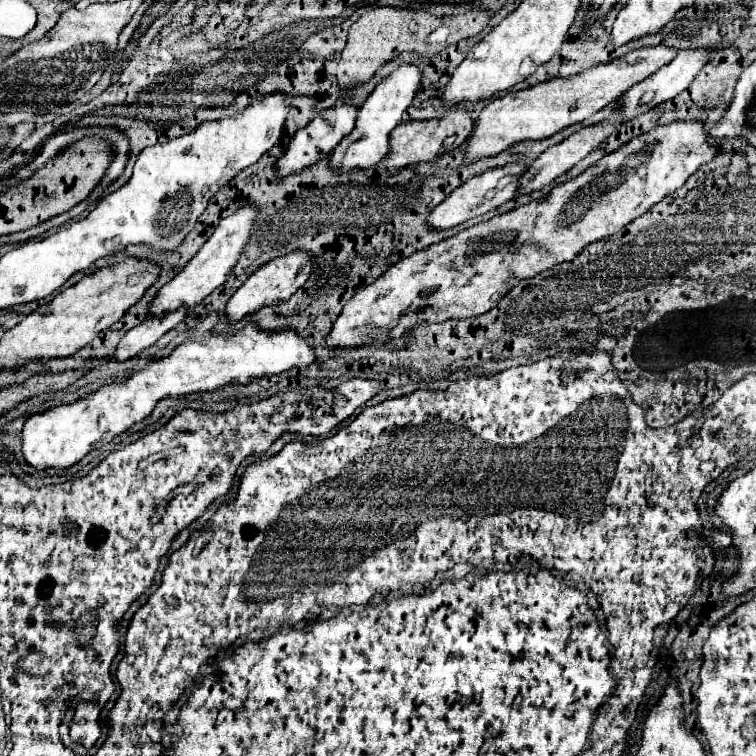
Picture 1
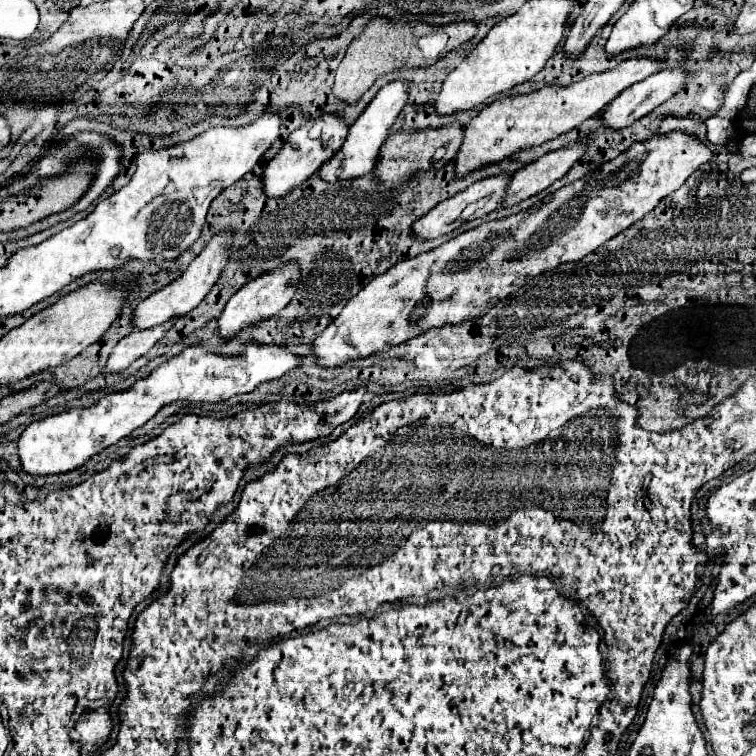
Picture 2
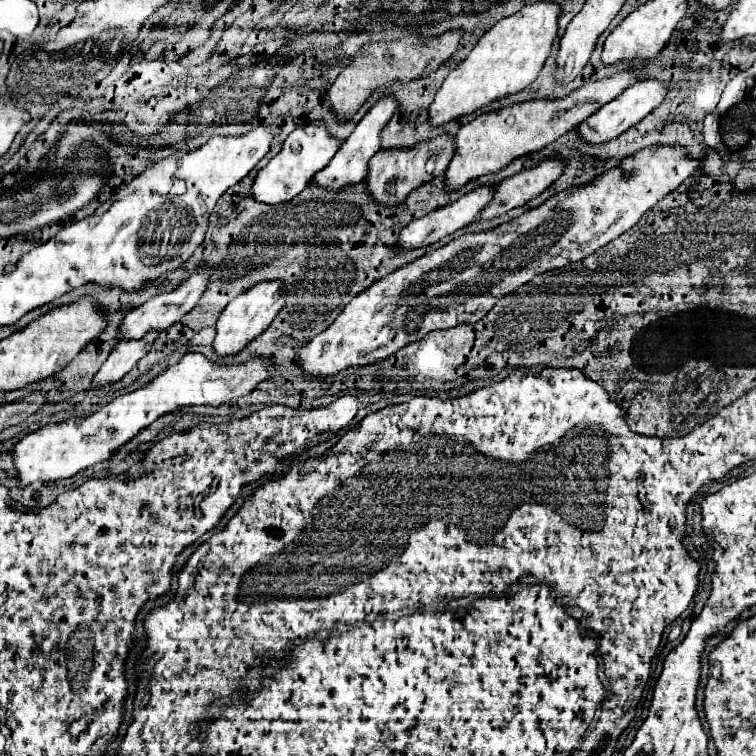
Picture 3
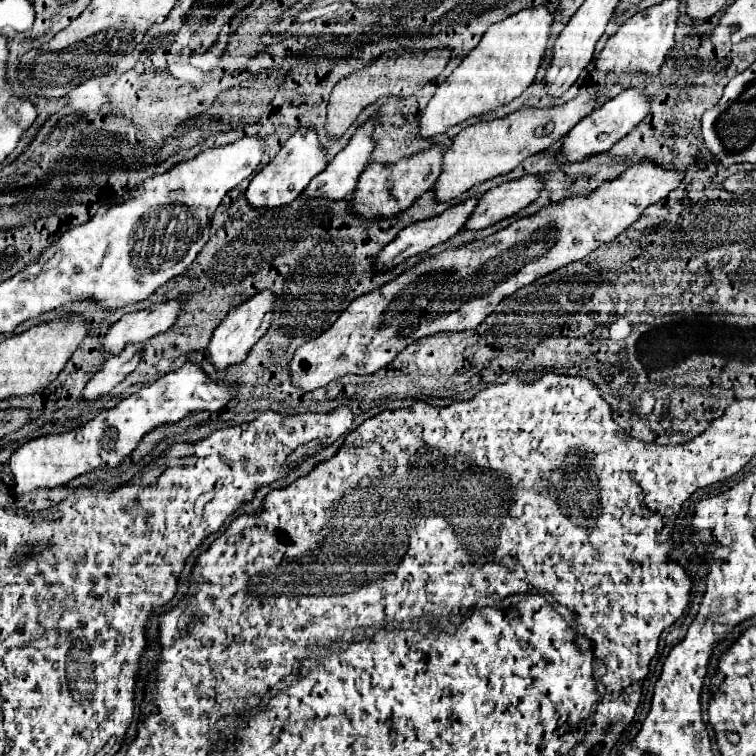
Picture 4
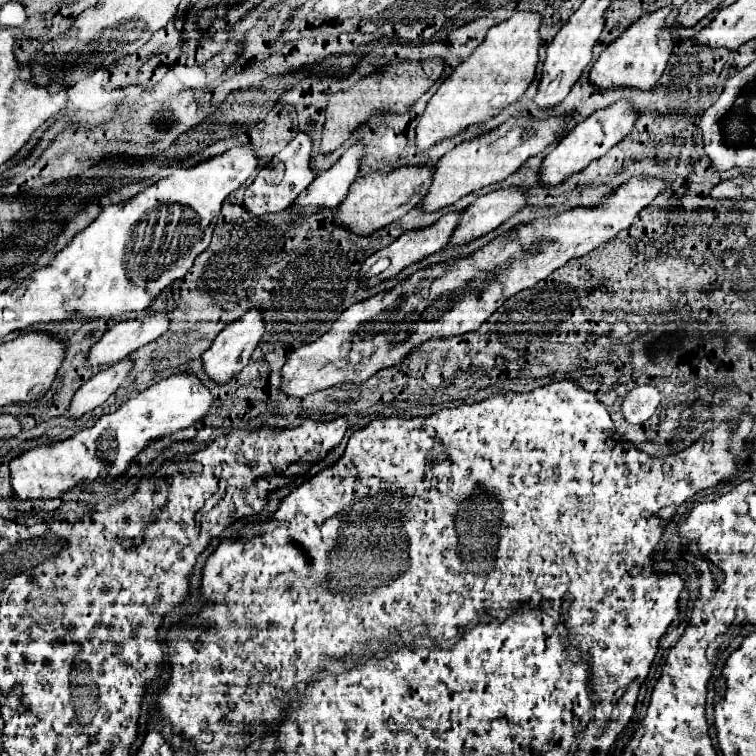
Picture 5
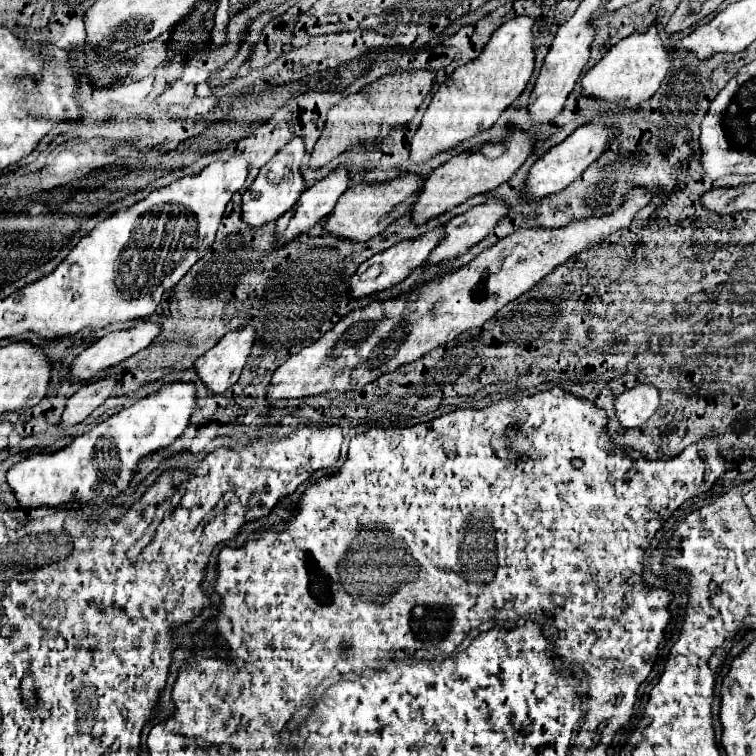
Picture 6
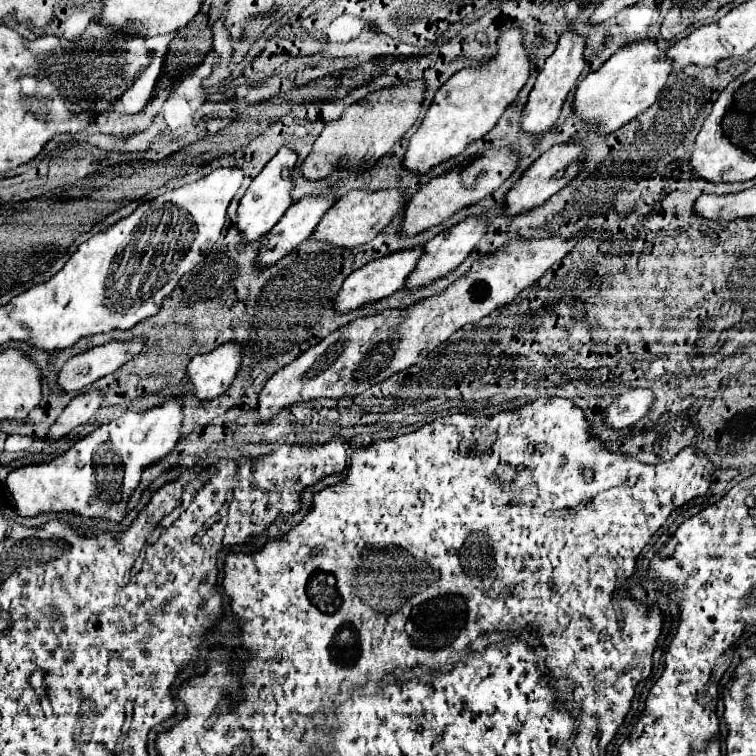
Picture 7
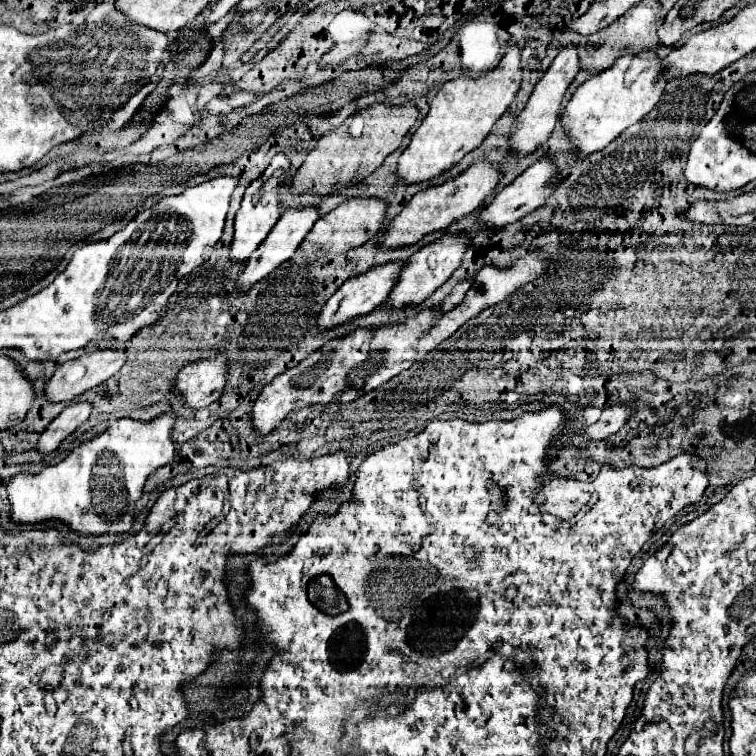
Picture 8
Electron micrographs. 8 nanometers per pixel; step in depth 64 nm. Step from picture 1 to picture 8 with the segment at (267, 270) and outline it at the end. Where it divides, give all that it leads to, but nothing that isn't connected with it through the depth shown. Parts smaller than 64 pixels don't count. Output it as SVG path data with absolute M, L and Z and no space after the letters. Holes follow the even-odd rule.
M220 354L210 360L188 364L178 372L172 392L180 394L194 410L206 408L220 398L226 386L226 370L226 358Z

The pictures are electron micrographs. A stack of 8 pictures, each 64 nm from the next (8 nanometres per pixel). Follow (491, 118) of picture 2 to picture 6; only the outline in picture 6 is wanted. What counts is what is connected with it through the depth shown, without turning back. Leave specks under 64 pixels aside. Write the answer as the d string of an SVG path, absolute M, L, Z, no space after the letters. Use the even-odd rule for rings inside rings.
M510 130L506 134L506 138L498 144L482 144L470 152L452 156L446 164L436 168L428 176L428 180L424 182L422 192L420 192L416 204L412 206L412 212L410 212L414 224L426 224L428 220L438 218L444 212L460 206L464 200L498 188L500 184L510 180L510 176L532 154L532 150L534 150L534 140L530 136L526 136L524 132L518 132L518 130Z

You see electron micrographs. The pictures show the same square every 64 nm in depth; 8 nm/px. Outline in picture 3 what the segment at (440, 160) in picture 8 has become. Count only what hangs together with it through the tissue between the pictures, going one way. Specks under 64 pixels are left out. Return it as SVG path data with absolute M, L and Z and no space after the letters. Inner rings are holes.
M554 2L526 4L520 12L496 22L472 48L468 58L460 62L438 88L428 108L428 124L444 126L452 120L468 116L500 98L522 92L530 86L548 58L554 38L558 36L560 6Z

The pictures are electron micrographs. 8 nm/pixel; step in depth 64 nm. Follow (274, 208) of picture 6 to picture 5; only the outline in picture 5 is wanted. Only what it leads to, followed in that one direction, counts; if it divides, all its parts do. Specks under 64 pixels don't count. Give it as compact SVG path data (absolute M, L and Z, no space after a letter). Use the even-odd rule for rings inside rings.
M300 132L296 138L288 142L284 150L280 150L256 176L256 180L246 188L244 194L244 206L250 212L252 218L260 218L268 212L282 212L286 210L302 190L308 188L308 184L316 178L316 172L310 168L310 152L312 142L310 136Z

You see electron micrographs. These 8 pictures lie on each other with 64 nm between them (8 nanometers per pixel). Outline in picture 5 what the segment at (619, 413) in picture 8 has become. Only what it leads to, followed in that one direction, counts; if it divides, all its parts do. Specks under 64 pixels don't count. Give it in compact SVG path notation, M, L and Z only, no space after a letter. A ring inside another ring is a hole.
M636 386L622 400L624 420L630 424L646 422L660 404L660 392L654 386Z

